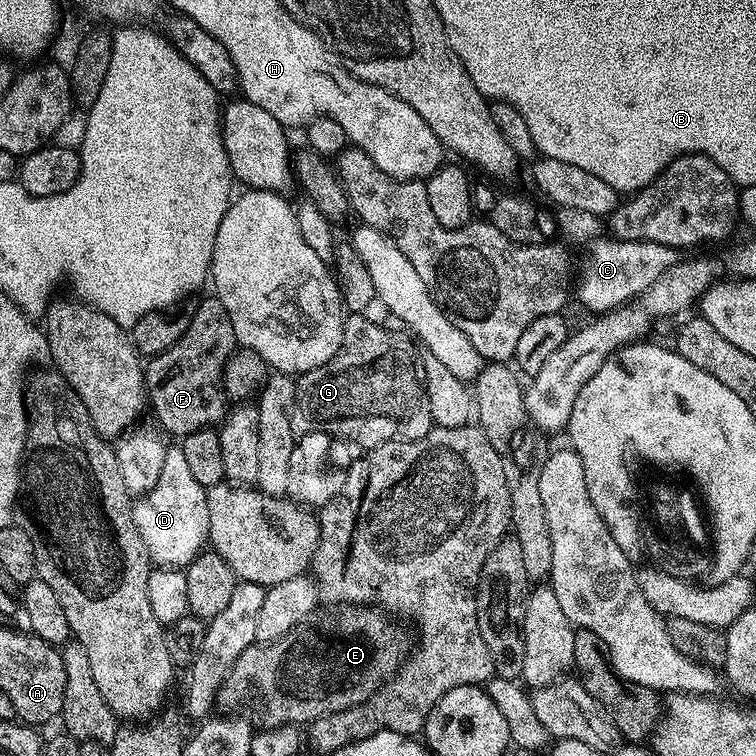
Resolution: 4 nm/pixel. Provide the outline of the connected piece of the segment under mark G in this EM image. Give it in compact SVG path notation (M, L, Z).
M364 314L349 315L345 319L342 342L334 358L295 377L296 397L292 411L293 421L299 427L301 424L305 433L326 432L332 438L345 436L346 439L361 444L364 450L371 450L379 444L389 442L417 440L434 427L424 385L426 370L422 370L420 348L407 335L386 330L383 323L376 321L375 324L374 321L367 320L368 318Z

